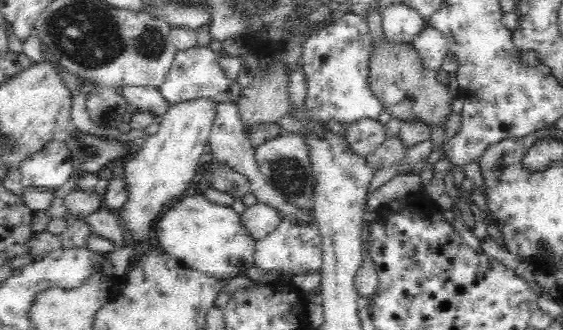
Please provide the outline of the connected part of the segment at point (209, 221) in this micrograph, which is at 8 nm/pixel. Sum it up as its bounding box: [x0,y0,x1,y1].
[155,193,257,280]

